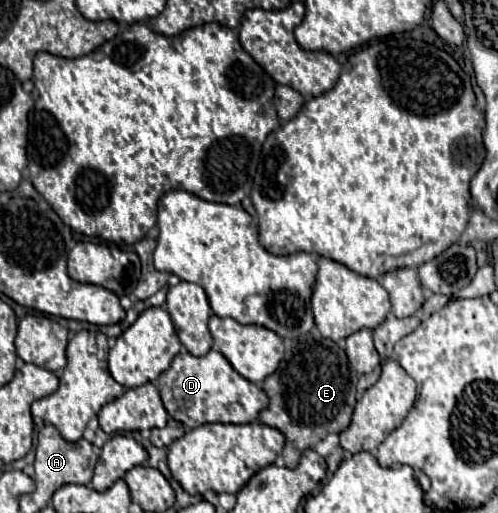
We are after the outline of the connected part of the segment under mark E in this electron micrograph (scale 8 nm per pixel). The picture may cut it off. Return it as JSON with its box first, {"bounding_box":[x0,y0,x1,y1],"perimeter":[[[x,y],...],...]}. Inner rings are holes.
{"bounding_box":[258,333,356,469],"perimeter":[[[308,333],[298,339],[290,359],[282,361],[278,371],[264,379],[262,389],[268,395],[270,405],[260,411],[258,421],[284,433],[286,445],[282,459],[286,467],[294,469],[304,449],[314,447],[328,433],[340,433],[350,425],[356,391],[350,389],[348,375],[350,369],[344,349],[318,333]]]}

